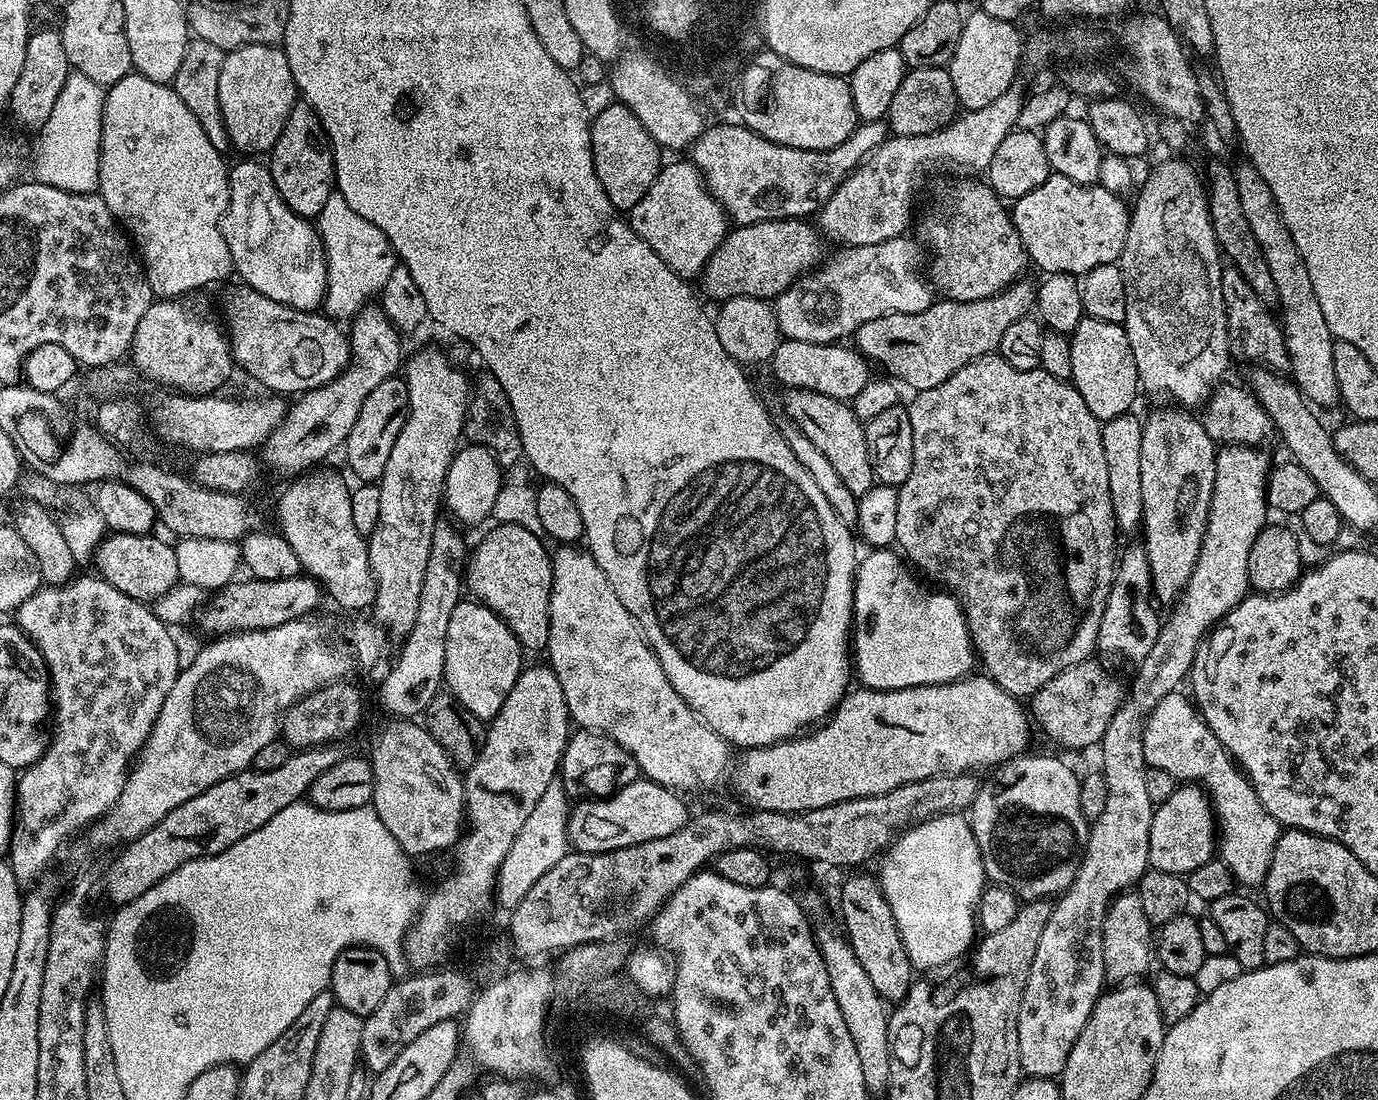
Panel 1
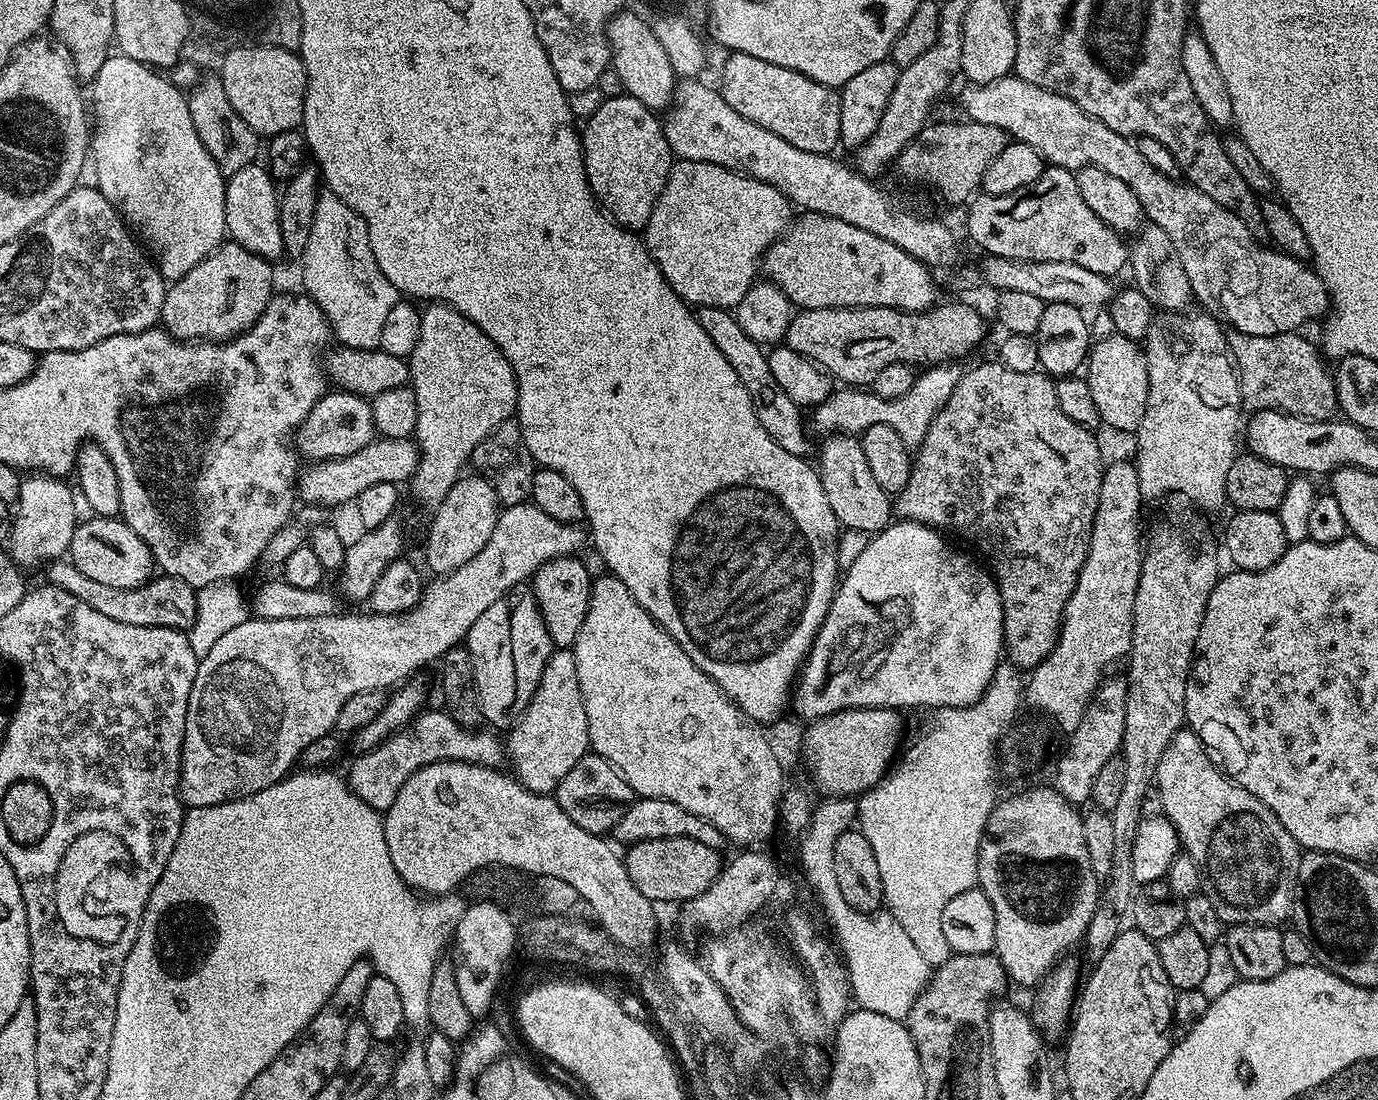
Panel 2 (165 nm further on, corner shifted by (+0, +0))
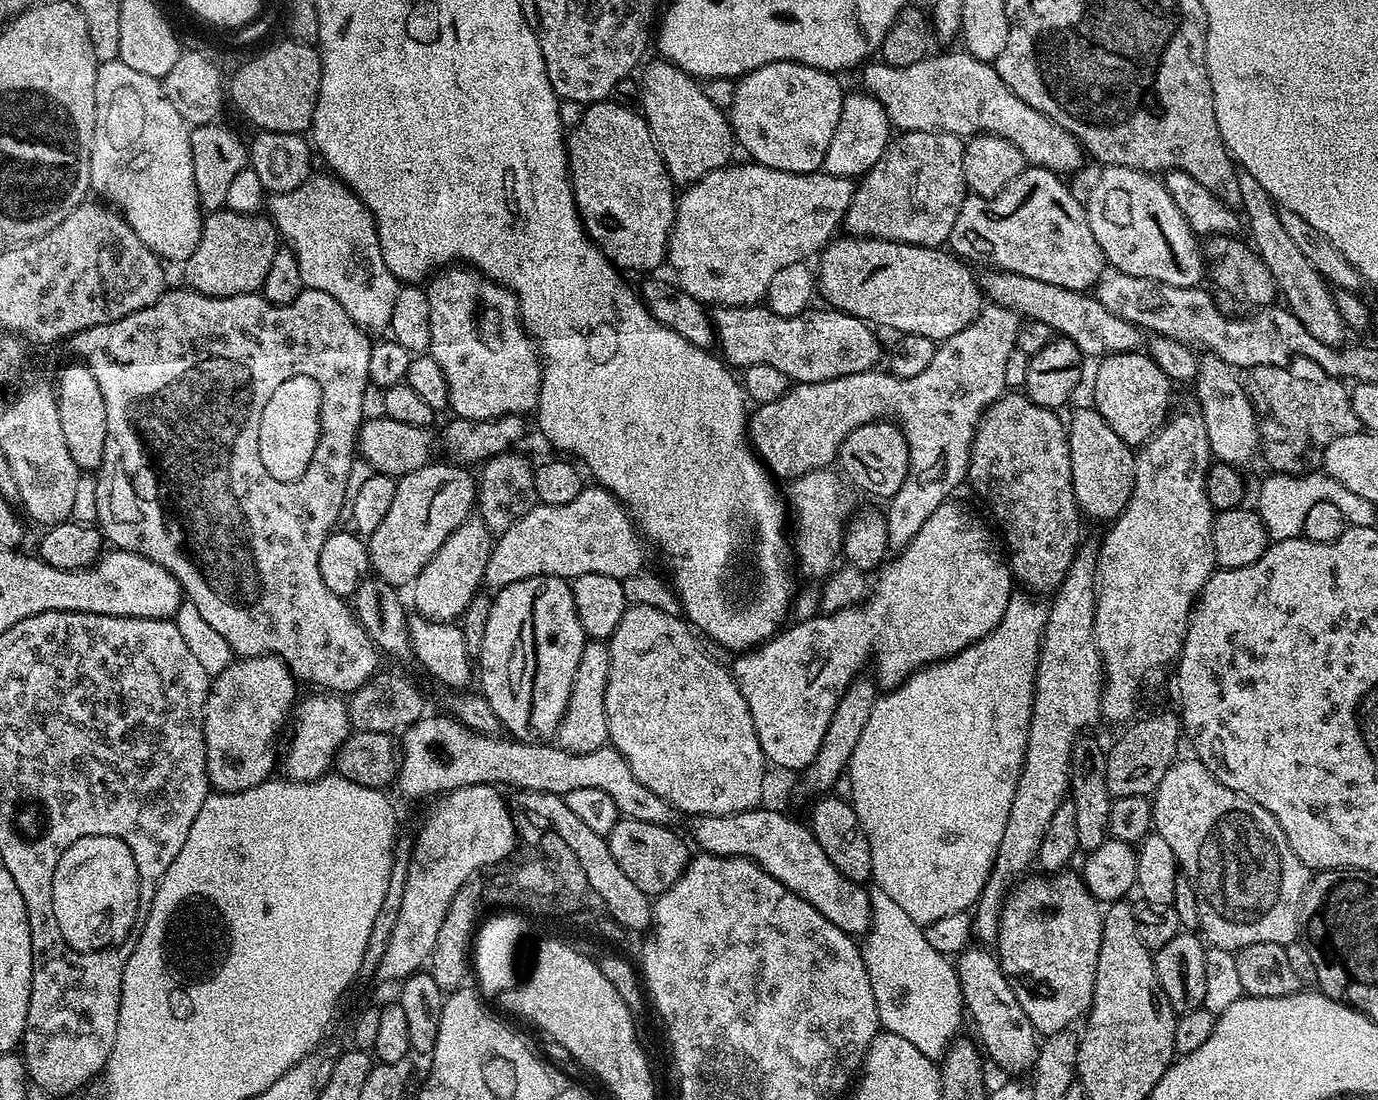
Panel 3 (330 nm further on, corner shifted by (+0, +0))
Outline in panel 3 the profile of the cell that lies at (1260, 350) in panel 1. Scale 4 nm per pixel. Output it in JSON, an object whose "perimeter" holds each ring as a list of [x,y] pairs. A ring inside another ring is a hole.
{"perimeter":[[[1271,364],[1270,366],[1254,366],[1247,369],[1246,387],[1248,397],[1252,400],[1252,408],[1258,417],[1260,429],[1259,451],[1264,452],[1264,460],[1272,472],[1285,472],[1291,476],[1302,476],[1313,471],[1321,463],[1324,447],[1334,438],[1354,434],[1361,431],[1358,418],[1352,409],[1352,397],[1349,389],[1335,376],[1321,375],[1320,380],[1303,380],[1292,373],[1288,366]]]}

